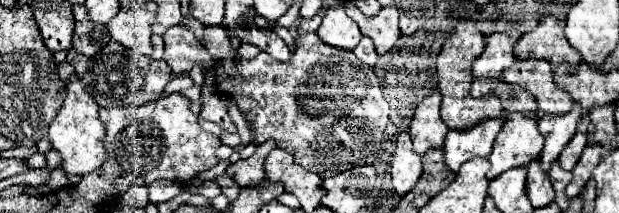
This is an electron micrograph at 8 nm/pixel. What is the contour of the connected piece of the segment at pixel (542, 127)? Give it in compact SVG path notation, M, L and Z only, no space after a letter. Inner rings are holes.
M574 106L574 110L570 114L566 114L566 118L558 118L552 114L544 114L538 120L538 130L544 136L544 150L540 156L540 166L544 172L550 170L550 166L558 160L560 152L564 150L564 146L570 142L570 138L574 136L578 118L584 114L584 110L580 106Z

